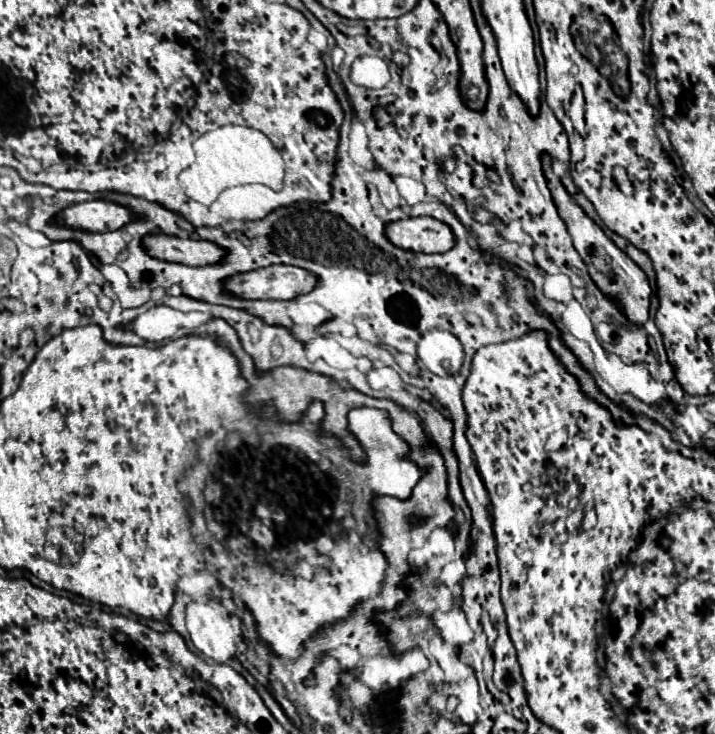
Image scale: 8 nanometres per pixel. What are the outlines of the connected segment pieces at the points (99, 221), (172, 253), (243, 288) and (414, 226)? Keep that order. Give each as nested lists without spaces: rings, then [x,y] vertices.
[[[93,199],[63,209],[61,221],[75,229],[105,233],[121,229],[123,225],[127,225],[127,221],[135,221],[135,213],[131,213],[131,209],[123,209],[123,205],[115,205],[113,201]]]
[[[153,235],[145,239],[145,247],[153,257],[183,265],[215,265],[227,257],[227,251],[211,241],[181,239],[169,235]]]
[[[269,265],[227,279],[227,289],[243,299],[295,299],[315,289],[317,277],[295,265]]]
[[[409,217],[389,223],[385,229],[389,241],[415,253],[447,253],[455,245],[453,231],[433,217]]]

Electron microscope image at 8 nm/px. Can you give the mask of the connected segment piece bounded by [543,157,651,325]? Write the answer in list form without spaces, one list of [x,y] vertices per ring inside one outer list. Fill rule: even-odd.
[[[547,157],[543,159],[543,169],[545,169],[545,177],[549,179],[549,189],[553,193],[553,199],[557,203],[557,207],[559,207],[559,213],[561,213],[563,221],[567,223],[567,229],[569,229],[569,233],[573,237],[573,245],[575,245],[577,253],[583,257],[585,265],[589,267],[591,279],[607,295],[617,295],[619,297],[619,303],[621,303],[621,307],[623,307],[623,311],[625,311],[625,315],[627,315],[627,319],[631,323],[643,325],[649,319],[649,303],[651,303],[651,287],[649,287],[649,281],[647,281],[645,273],[603,233],[601,227],[593,225],[591,219],[585,217],[581,207],[575,205],[571,195],[561,185],[559,177],[553,175],[551,161]]]

